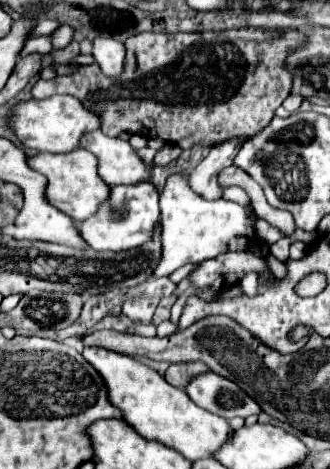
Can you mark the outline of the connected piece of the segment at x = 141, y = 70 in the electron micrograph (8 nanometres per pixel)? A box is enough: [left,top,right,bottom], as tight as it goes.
[32,27,300,149]

